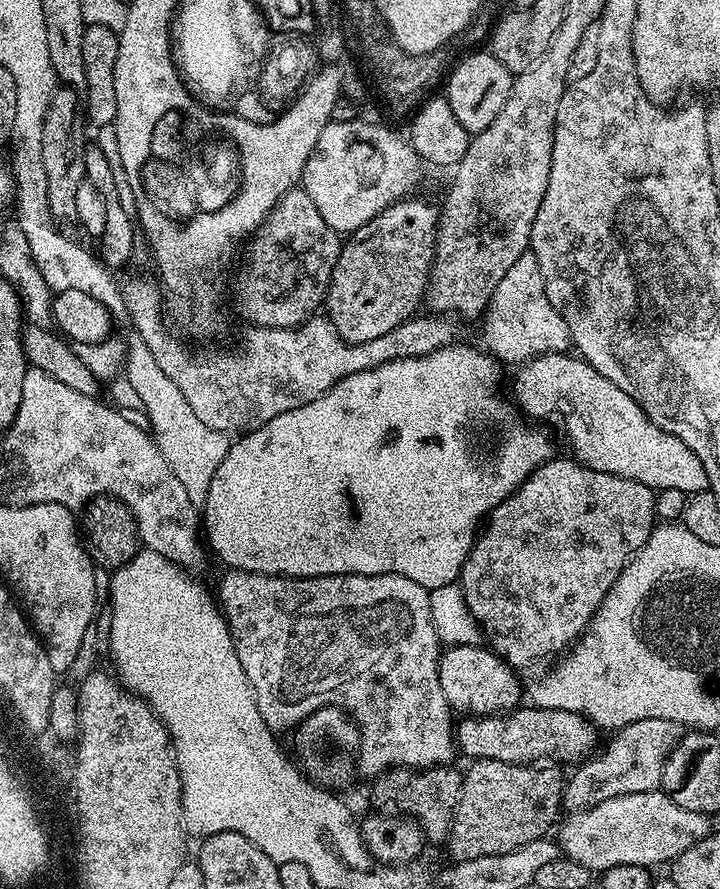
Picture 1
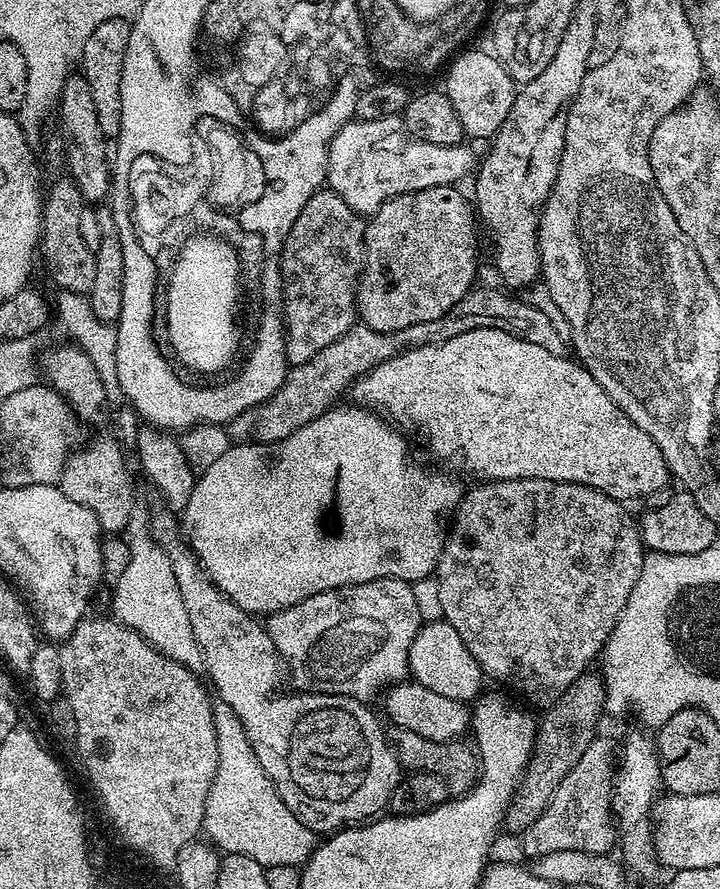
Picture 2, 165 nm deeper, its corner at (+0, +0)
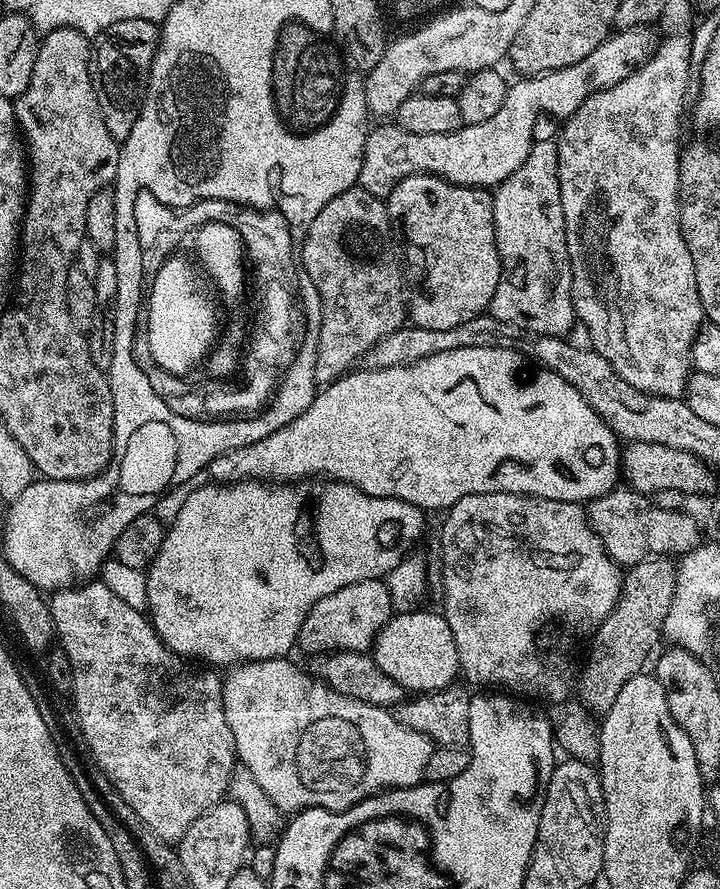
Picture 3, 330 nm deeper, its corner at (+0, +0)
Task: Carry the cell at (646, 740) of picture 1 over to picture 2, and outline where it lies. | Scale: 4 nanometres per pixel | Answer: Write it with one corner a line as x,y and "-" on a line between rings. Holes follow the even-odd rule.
597,738
586,746
574,770
562,778
548,808
522,833
528,858
554,854
554,850
582,850
586,854
611,853
618,840
618,829
612,815
614,787
614,744

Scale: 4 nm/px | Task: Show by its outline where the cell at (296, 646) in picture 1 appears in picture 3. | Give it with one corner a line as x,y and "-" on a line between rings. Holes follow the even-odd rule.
384,580
354,582
350,586
342,586
342,590
334,590
334,594
313,606
302,622
298,644
311,654
368,652
385,622
393,615
390,590

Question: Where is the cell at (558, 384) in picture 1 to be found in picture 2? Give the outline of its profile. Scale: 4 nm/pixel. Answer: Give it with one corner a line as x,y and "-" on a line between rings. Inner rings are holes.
489,328
466,330
466,334
458,334
441,344
408,348
405,352
399,352
394,358
374,366
374,370
370,370
365,376
358,377
350,389
350,396
356,399
353,401
359,407
371,408
373,412
395,425
397,429
421,436
425,446
442,463
453,464
454,467
461,468
462,471
469,472
472,476
480,476
476,478
483,478
485,481
542,478
554,482
581,484
590,486
621,502
628,502
631,496
646,498
653,490
662,490
669,487
670,484
668,463
662,450
658,450
654,438
650,438
650,434
646,434
646,430
642,430
638,426
634,426
634,422
630,422
627,414
611,400
606,394
606,390
602,390
602,386
598,386
598,382
585,370
583,364
568,356
550,354
550,350
546,350
546,346
534,346
534,342
526,342
506,330
490,330

